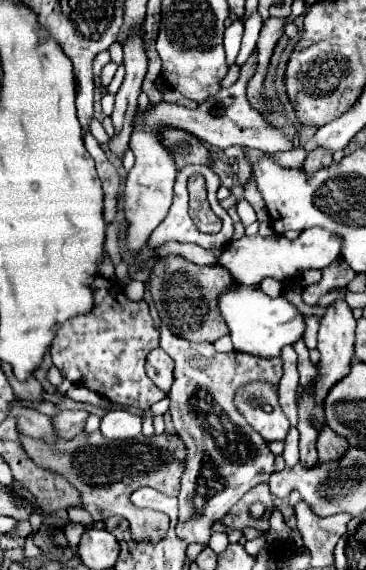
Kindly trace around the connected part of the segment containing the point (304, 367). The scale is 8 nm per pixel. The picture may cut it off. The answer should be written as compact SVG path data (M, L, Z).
M298 339L294 343L294 349L298 353L298 373L300 373L300 387L298 387L298 397L300 391L304 387L308 387L308 383L312 381L312 377L316 375L316 365L310 361L310 349L304 345L304 339Z

